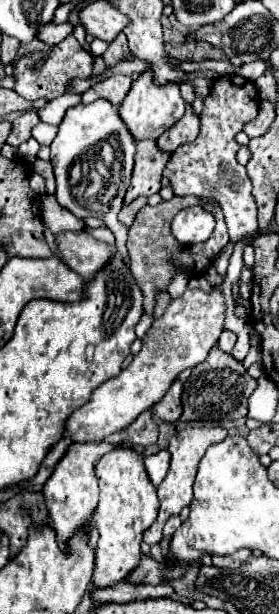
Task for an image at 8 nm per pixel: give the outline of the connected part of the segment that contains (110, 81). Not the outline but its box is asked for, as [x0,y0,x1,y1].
[81,74,133,106]

